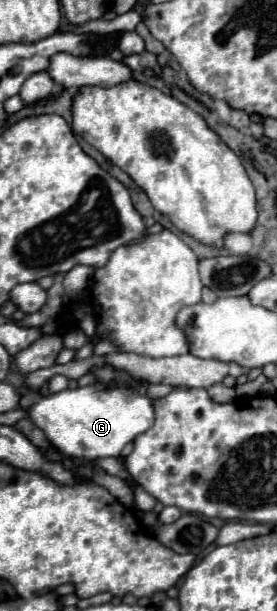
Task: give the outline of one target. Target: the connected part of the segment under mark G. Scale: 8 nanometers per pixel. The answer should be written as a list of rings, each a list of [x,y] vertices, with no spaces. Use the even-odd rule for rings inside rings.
[[[26,385],[16,389],[20,395],[20,407],[28,411],[28,417],[38,425],[48,441],[68,457],[96,461],[104,457],[120,457],[120,451],[134,437],[154,425],[152,401],[134,389],[86,385],[80,389],[64,389],[58,393],[42,395]]]

